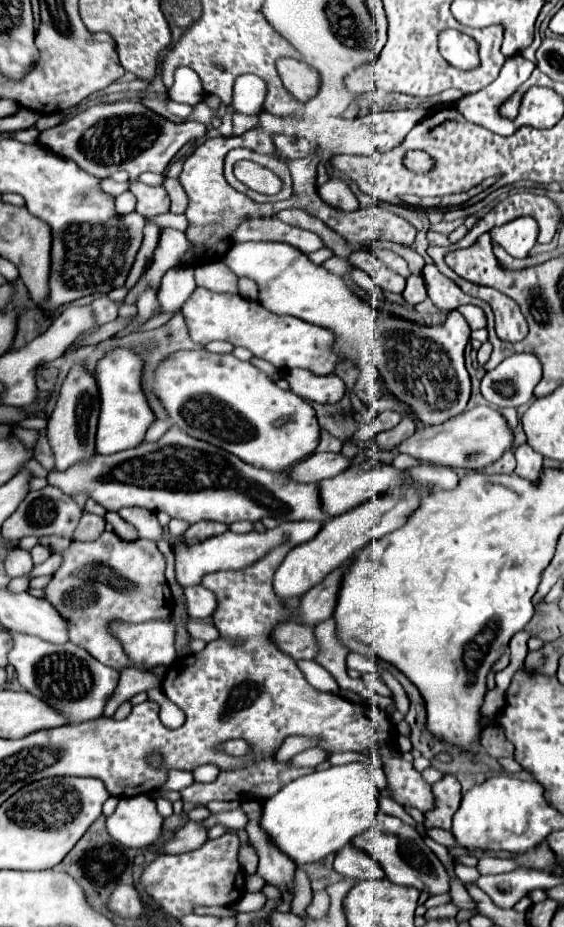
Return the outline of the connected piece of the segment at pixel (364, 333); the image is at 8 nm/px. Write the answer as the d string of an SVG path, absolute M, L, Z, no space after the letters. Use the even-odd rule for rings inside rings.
M249 242L249 244L233 244L231 250L225 254L223 262L237 274L237 276L247 276L251 280L257 282L259 286L259 302L271 310L273 314L289 314L295 318L301 318L305 322L311 322L315 326L323 326L327 330L331 330L335 334L335 342L333 342L333 352L340 356L340 361L351 361L360 370L360 376L356 383L356 395L361 401L361 406L355 410L363 419L369 423L373 421L381 412L382 393L391 394L397 400L405 402L411 412L415 414L415 418L425 424L425 426L437 426L443 424L455 416L459 416L471 396L471 380L469 380L469 372L465 370L465 346L469 342L469 326L465 322L465 318L453 310L447 320L443 324L433 324L433 326L425 326L425 324L417 324L413 320L401 318L397 316L393 310L390 312L375 312L373 306L351 292L351 288L345 284L341 278L341 272L345 270L344 259L332 256L330 267L326 264L313 264L307 254L303 254L301 250L287 246L283 242ZM367 364L373 364L379 370L378 377L385 382L385 388L381 381L367 381Z

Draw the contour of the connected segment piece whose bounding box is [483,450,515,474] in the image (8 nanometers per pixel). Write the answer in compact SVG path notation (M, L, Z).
M505 452L503 460L497 460L495 464L491 464L491 468L485 468L485 474L513 474L515 470L515 456L513 452Z

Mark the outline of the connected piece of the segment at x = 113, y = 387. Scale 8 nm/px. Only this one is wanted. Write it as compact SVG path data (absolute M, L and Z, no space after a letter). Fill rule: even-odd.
M115 348L107 352L95 366L95 382L101 396L99 428L97 428L97 448L99 454L115 454L119 450L133 448L143 442L147 428L155 422L155 414L149 408L147 396L143 394L143 358L131 348Z

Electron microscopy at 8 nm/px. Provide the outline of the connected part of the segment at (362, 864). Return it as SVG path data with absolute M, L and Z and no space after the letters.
M353 844L343 846L335 854L335 872L345 876L345 878L355 878L355 880L381 880L385 872L367 856L367 852L355 848Z

